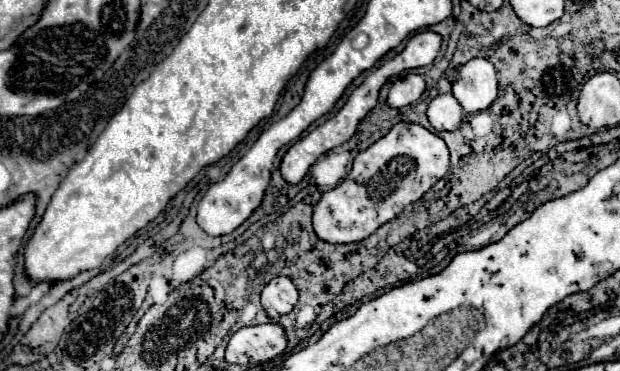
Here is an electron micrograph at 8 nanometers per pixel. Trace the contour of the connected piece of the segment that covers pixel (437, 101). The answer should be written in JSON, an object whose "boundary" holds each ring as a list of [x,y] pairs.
{"boundary":[[[446,93],[446,95],[436,95],[430,101],[426,115],[436,131],[454,131],[454,129],[458,129],[462,117],[464,117],[464,109],[454,99],[454,95]]]}

